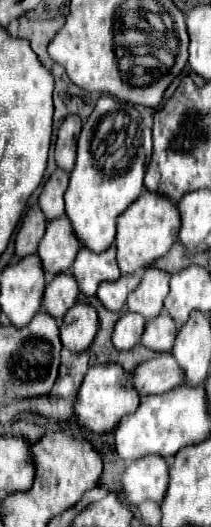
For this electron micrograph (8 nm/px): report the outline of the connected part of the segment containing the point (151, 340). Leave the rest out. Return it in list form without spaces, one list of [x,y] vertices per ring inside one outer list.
[[[161,311],[155,319],[147,321],[141,343],[147,349],[153,349],[157,353],[167,353],[173,349],[177,331],[179,331],[179,325],[175,325],[175,319],[167,315],[167,311]]]

